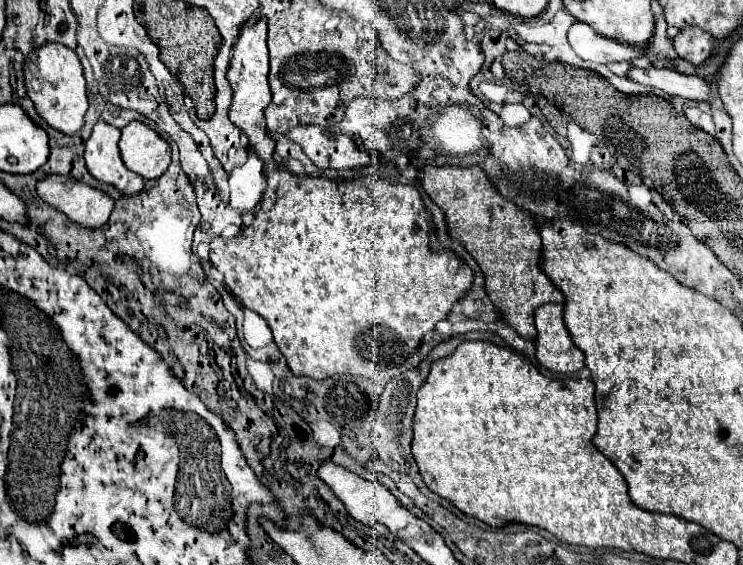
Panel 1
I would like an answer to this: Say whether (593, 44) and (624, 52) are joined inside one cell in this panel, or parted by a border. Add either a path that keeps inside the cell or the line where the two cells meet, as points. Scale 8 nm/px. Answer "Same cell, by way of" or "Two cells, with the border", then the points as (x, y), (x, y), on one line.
Same cell, by way of (608, 50)

